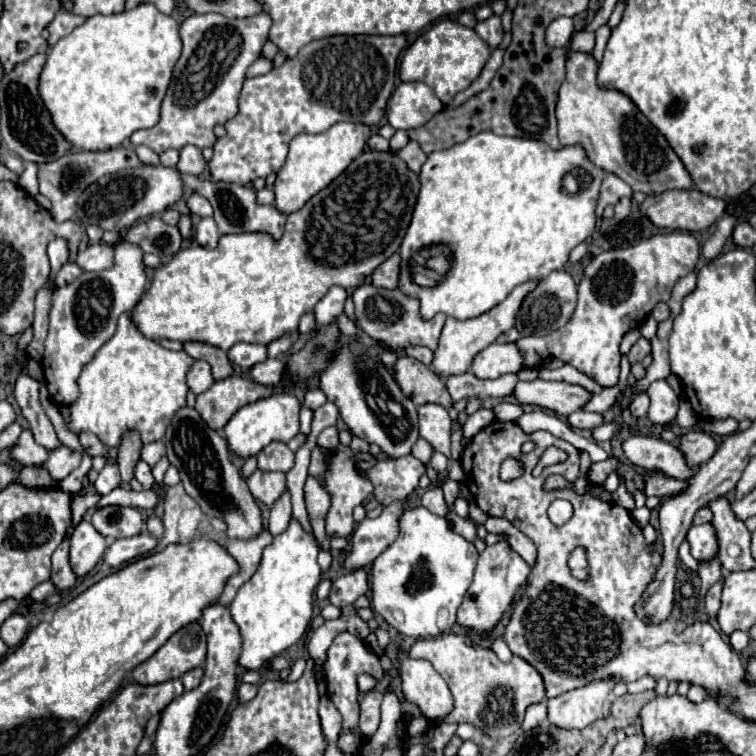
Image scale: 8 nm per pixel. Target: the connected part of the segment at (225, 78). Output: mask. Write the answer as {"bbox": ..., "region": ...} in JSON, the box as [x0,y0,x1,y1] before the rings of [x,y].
{"bbox":[131,12,271,154],"region":[[[259,12],[249,18],[225,18],[223,14],[189,16],[179,28],[183,54],[173,68],[173,78],[171,78],[167,96],[163,98],[163,104],[161,104],[161,120],[149,130],[137,130],[131,136],[131,144],[133,146],[145,144],[157,154],[163,154],[165,150],[181,150],[187,144],[193,144],[197,148],[213,146],[217,142],[213,128],[217,124],[225,124],[237,114],[237,98],[245,80],[245,72],[259,58],[259,52],[267,40],[269,28],[271,28],[271,18],[265,12]]]}

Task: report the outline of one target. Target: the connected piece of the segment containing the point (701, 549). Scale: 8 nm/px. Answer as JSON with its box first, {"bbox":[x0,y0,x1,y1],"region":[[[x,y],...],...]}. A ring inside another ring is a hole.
{"bbox":[687,524,719,562],"region":[[[693,524],[687,532],[687,540],[691,544],[693,558],[699,562],[709,562],[719,552],[717,534],[715,534],[715,528],[711,524],[699,524],[699,526]],[[689,534],[691,534],[691,540],[689,540]]]}

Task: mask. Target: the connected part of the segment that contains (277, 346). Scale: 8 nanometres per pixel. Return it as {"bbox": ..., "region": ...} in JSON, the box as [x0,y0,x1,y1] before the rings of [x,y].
{"bbox":[267,334,297,358],"region":[[[283,334],[281,338],[273,340],[273,342],[267,346],[269,358],[279,358],[279,356],[283,356],[283,354],[293,346],[295,340],[297,340],[297,334]]]}

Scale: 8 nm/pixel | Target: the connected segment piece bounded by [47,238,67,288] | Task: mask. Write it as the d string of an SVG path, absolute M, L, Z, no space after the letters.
M57 238L49 244L47 248L47 254L49 254L49 260L51 260L51 278L49 278L49 286L53 288L55 286L55 274L59 272L59 268L65 264L67 260L67 244L65 240Z

